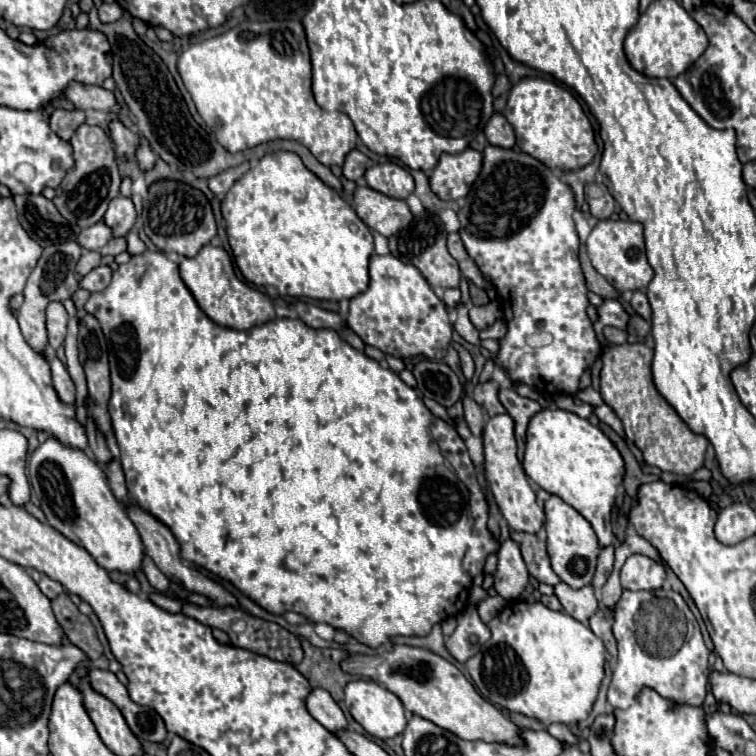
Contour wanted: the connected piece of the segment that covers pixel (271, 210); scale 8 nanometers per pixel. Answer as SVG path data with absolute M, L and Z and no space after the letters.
M271 152L265 154L257 166L253 166L251 170L247 170L227 192L227 196L221 202L221 214L227 222L227 240L235 258L235 264L239 268L239 272L243 274L243 278L255 286L273 286L281 296L293 296L293 298L315 298L315 300L343 300L343 298L353 298L357 294L361 294L367 284L369 284L369 272L367 272L367 264L369 264L369 256L373 252L373 234L371 230L363 224L363 220L355 214L355 210L339 196L339 192L335 192L333 188L325 186L311 170L305 168L305 164L299 160L299 156L295 152Z

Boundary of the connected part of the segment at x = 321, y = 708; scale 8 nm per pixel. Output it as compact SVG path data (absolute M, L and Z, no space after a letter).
M315 688L307 696L307 710L319 724L323 724L331 732L349 730L349 722L347 722L343 710L337 706L337 702L325 690Z

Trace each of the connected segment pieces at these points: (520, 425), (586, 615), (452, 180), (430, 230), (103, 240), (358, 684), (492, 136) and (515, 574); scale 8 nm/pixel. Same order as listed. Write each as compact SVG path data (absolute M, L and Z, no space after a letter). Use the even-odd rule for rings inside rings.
M499 388L499 402L505 406L507 414L515 422L515 438L519 446L519 460L523 458L523 446L525 446L525 432L531 416L541 410L539 402L531 398L523 398L515 392L515 388Z
M557 584L555 586L555 596L559 598L559 602L563 604L563 610L573 616L575 620L589 624L589 618L597 612L599 608L599 600L597 600L597 592L593 586L585 586L579 590L573 590L567 584Z
M467 148L459 154L443 154L429 176L431 190L441 200L465 198L481 172L481 160L483 154L473 148Z
M425 214L425 216L415 216L413 222L405 230L401 230L395 236L391 236L389 238L389 248L391 248L391 254L395 258L399 258L399 260L403 260L403 262L407 262L411 266L415 266L431 286L459 288L461 272L459 272L457 262L447 252L445 240L447 240L447 232L445 232L443 222L439 220L439 216Z
M97 222L97 224L89 226L89 228L85 228L85 230L79 234L77 242L79 242L79 246L83 246L83 248L87 248L87 250L99 250L99 248L103 248L111 238L113 238L113 236L111 236L111 228L107 228L105 222Z
M353 680L345 688L345 706L373 738L393 738L405 730L401 700L373 680Z
M493 112L491 120L485 124L485 134L487 134L489 144L493 144L493 146L501 146L501 148L513 148L515 146L513 126L499 112Z
M505 540L499 550L499 564L495 572L495 590L505 600L517 600L529 580L529 572L521 558L521 550L513 540Z

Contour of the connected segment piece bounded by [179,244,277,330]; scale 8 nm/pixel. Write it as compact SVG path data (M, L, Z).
M203 246L201 252L193 258L183 258L179 264L181 278L195 296L201 310L219 326L227 326L233 330L249 330L253 326L265 324L267 320L275 320L275 306L269 296L263 292L249 288L243 280L237 278L235 266L229 258L229 254L219 246Z

